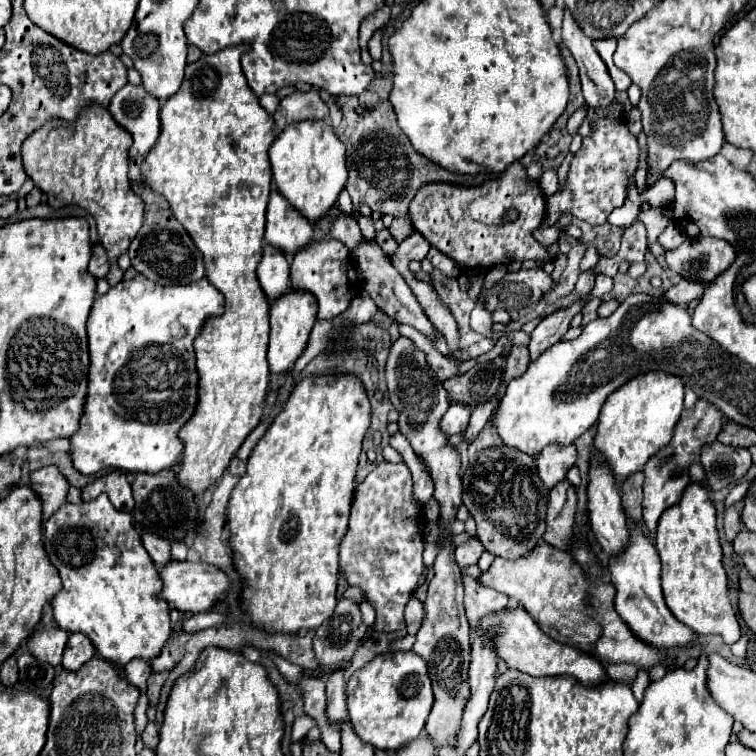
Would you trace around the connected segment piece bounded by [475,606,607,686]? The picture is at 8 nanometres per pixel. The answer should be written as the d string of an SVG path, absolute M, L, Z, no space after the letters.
M503 608L497 610L493 614L487 614L479 620L479 626L475 628L477 634L485 634L489 636L489 640L495 646L495 652L501 660L505 660L505 664L509 668L521 670L529 676L563 676L563 674L571 674L577 680L581 680L585 686L595 686L607 680L607 674L603 670L603 666L591 658L589 654L567 646L567 644L559 644L553 638L549 638L547 634L541 632L541 628L537 626L537 622L533 618L529 618L529 614L521 608Z

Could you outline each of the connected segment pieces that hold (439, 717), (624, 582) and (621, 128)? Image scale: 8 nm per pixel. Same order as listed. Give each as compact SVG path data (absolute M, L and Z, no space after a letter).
M445 530L437 544L441 546L433 564L435 576L429 582L427 590L427 600L425 600L425 618L423 626L417 632L417 640L413 644L413 652L421 654L421 658L429 666L429 678L433 682L433 710L427 718L425 732L433 738L435 746L441 748L445 742L449 742L461 722L463 706L469 698L469 684L467 684L467 668L469 668L469 622L465 616L463 608L463 582L461 582L461 568L455 564L453 550L455 546L451 544L453 534Z
M629 522L629 550L625 550L621 558L609 558L607 572L611 584L615 586L615 610L627 622L627 626L631 626L631 632L639 640L643 640L645 644L651 642L651 646L659 650L689 648L697 642L695 632L685 628L667 608L659 584L659 574L661 574L659 554L653 542L643 534L643 530L637 524Z
M603 116L595 120L593 132L583 138L581 148L569 166L565 190L557 190L557 194L546 201L545 222L541 222L541 228L553 226L561 214L573 214L589 224L605 224L611 210L623 206L627 198L627 188L639 166L639 154L639 142L629 132L623 118Z

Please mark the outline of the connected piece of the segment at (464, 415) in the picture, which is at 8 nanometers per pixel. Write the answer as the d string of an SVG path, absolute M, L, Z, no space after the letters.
M453 402L441 418L441 432L445 432L447 436L461 434L469 424L469 416L471 416L469 406L457 406L457 402Z

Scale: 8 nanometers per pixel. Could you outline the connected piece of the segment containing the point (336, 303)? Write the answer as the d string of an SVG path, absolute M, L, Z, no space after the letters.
M325 236L321 240L309 242L309 246L305 246L305 250L299 250L293 256L291 286L295 286L297 290L307 290L317 298L317 304L319 304L317 318L331 320L331 318L343 314L349 308L349 304L355 296L355 290L359 286L359 278L357 278L353 262L351 262L349 248L343 242L337 242L333 236Z

